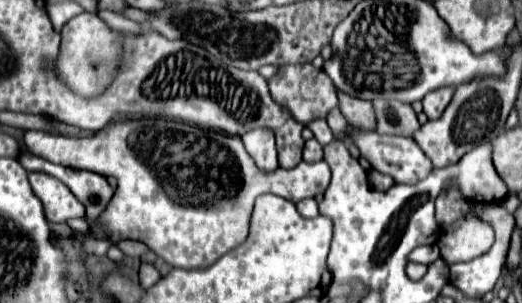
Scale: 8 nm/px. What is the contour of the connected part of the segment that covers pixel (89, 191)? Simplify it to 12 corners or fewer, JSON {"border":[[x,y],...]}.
{"border":[[23,153],[27,171],[63,181],[97,219],[113,197],[103,175],[55,165]]}

